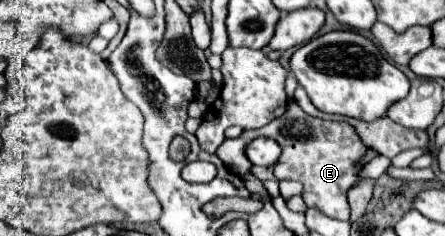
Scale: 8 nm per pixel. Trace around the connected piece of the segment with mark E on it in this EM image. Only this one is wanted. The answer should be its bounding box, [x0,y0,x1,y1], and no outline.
[216,100,368,220]

